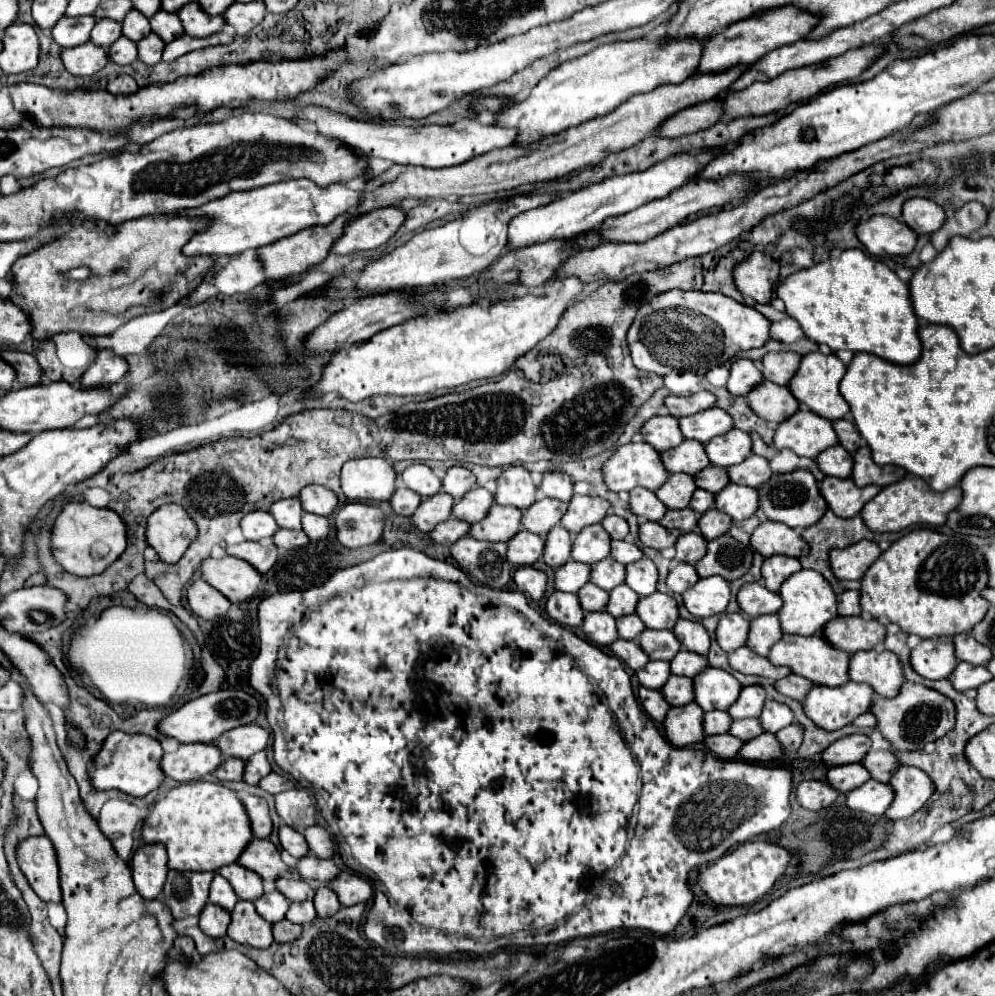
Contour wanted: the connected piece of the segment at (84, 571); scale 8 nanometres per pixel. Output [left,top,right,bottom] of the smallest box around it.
[52,503,126,577]

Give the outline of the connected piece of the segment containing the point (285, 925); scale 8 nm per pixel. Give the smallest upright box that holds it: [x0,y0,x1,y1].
[272,921,302,943]

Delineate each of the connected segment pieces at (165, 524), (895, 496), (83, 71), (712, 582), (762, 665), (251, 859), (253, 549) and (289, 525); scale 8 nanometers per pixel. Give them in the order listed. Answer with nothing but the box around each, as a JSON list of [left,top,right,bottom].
[[146,505,198,563],[862,473,962,531],[62,43,108,75],[684,577,730,619],[728,647,790,681],[238,839,290,893],[226,541,278,573],[270,497,302,529]]

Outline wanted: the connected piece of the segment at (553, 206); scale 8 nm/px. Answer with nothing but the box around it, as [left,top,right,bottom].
[508,151,714,249]

